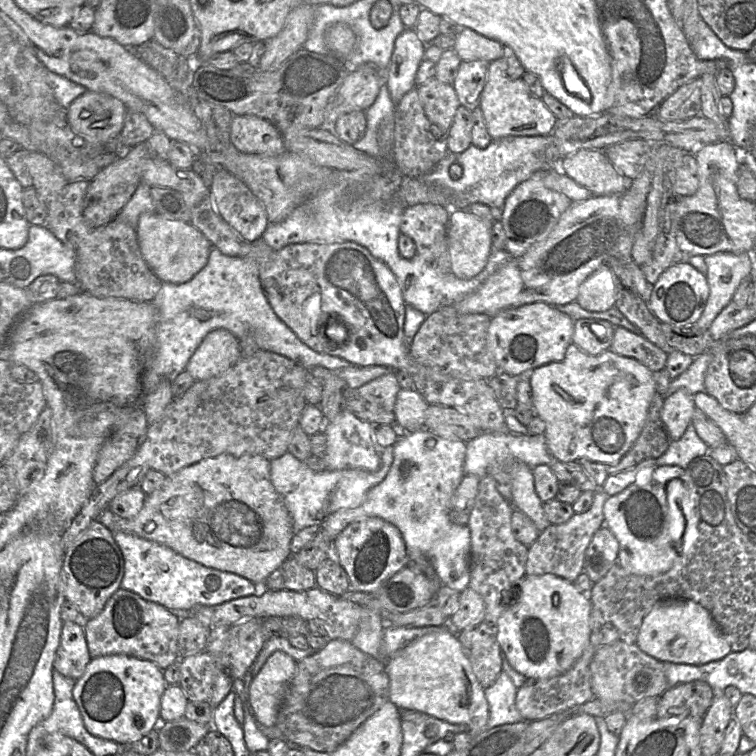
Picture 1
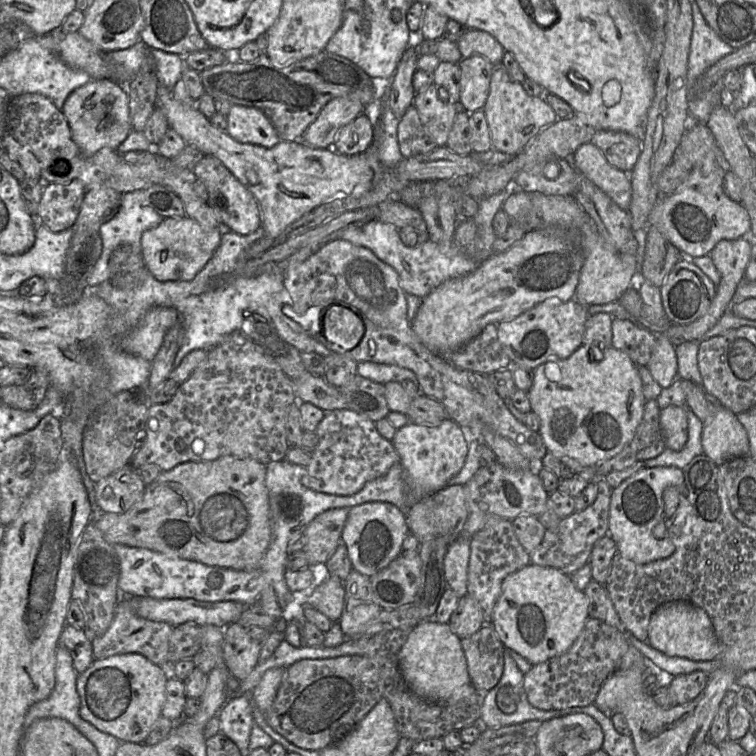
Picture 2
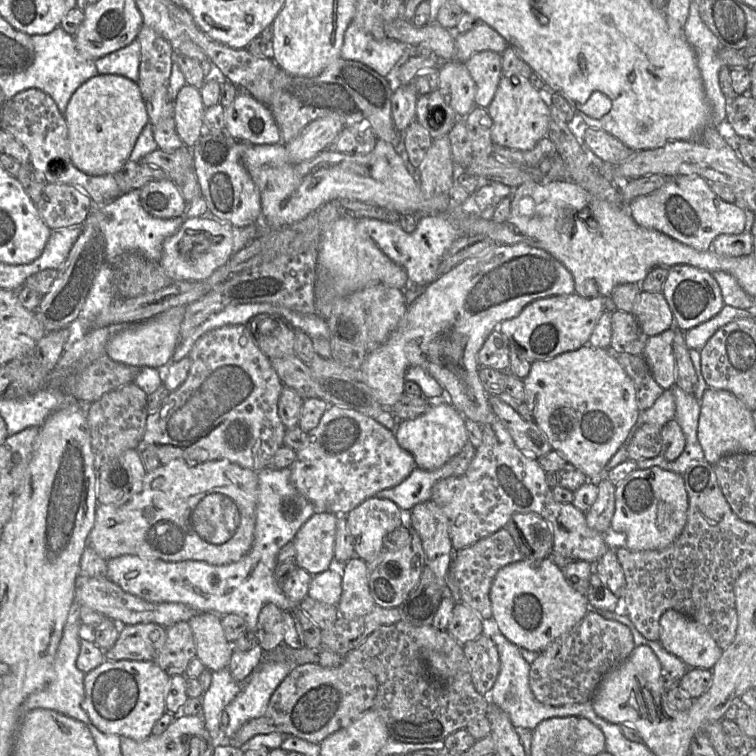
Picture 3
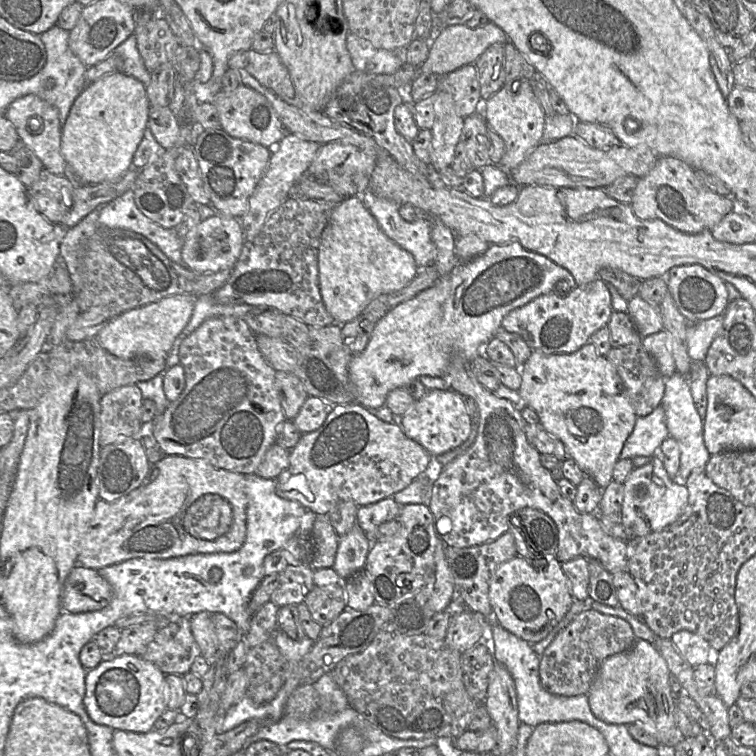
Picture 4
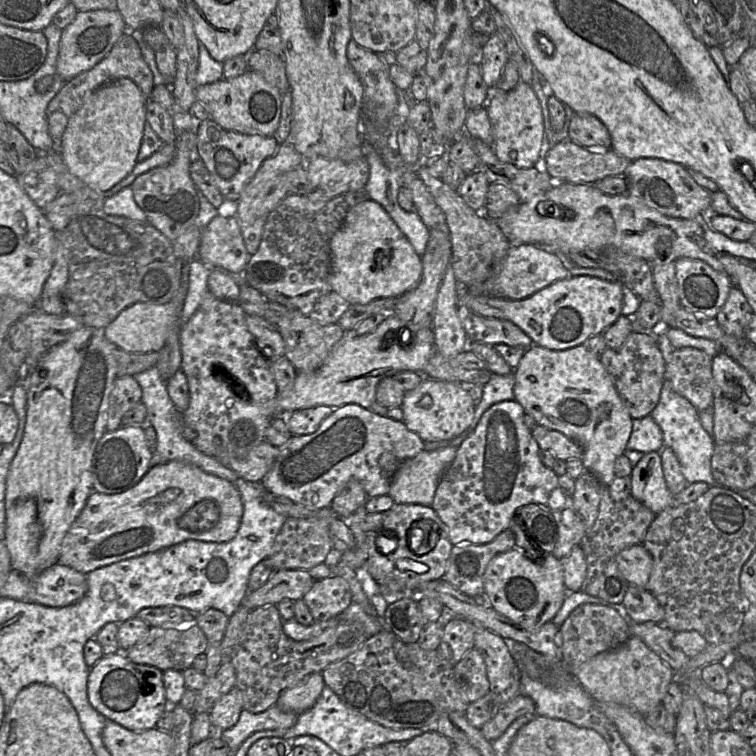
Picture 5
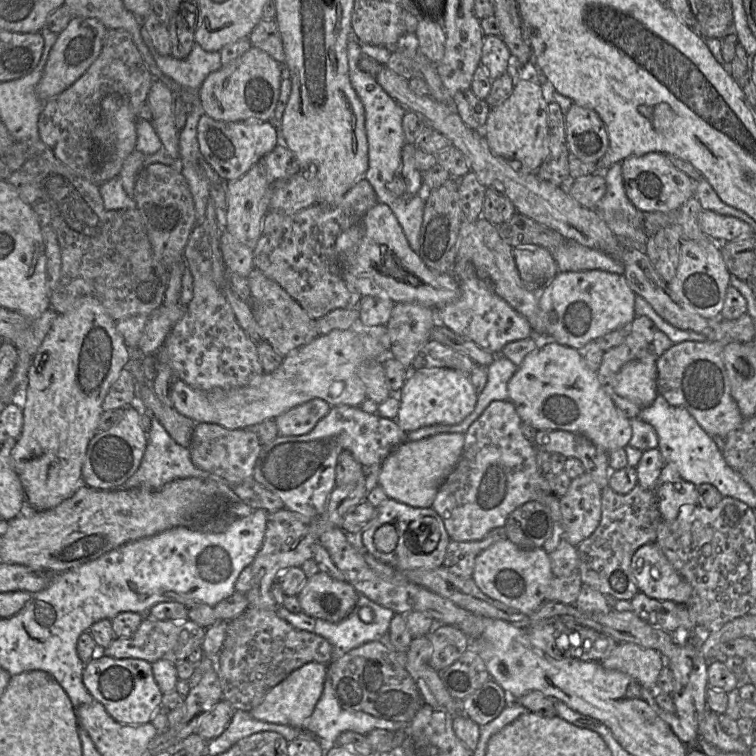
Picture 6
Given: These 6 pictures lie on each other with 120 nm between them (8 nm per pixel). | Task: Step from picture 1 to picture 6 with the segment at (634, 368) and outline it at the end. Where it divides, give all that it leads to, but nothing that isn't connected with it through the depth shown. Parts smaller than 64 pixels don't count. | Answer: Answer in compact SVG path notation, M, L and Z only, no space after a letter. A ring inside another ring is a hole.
M555 341L537 347L526 355L510 378L508 395L508 399L514 404L522 421L531 424L537 430L564 430L578 433L608 453L629 445L632 436L630 419L614 405L610 396L600 385L597 372L591 371L586 366L581 351L576 348Z

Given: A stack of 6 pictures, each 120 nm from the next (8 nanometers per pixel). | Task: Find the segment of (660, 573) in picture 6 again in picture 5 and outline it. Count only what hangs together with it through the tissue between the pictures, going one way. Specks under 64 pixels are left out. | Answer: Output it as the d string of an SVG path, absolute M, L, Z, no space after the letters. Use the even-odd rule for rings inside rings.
M642 544L623 549L616 556L616 562L630 584L646 589L652 571L652 557Z

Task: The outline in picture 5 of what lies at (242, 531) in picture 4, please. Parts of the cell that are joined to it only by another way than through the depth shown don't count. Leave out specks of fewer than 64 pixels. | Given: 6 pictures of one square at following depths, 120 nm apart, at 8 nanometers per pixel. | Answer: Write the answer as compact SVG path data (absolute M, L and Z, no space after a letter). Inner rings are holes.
M169 461L150 467L138 483L124 492L92 492L62 540L57 563L86 575L97 568L156 552L186 540L228 542L237 534L242 516L242 498L232 482L207 473L193 464Z

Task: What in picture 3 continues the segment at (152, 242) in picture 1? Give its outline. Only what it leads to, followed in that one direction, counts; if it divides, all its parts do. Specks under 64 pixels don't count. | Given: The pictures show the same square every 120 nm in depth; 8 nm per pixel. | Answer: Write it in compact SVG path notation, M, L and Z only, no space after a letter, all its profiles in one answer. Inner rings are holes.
M203 216L184 218L177 232L163 242L159 261L173 282L202 281L225 265L233 252L233 226L217 219Z

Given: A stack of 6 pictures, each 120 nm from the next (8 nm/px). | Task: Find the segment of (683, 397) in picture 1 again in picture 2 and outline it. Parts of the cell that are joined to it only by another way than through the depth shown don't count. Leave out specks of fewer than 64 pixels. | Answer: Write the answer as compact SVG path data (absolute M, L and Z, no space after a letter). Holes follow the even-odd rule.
M670 405L660 410L660 427L666 447L680 451L688 440L687 406Z

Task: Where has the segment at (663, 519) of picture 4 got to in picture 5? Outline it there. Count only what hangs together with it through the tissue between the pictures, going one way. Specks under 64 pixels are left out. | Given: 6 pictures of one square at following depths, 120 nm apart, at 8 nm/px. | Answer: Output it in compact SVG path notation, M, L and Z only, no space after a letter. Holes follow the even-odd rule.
M657 451L644 454L642 459L632 468L631 496L655 514L667 508L693 502L703 495L709 487L707 483L703 482L688 483L682 492L672 494L667 488L661 456Z

